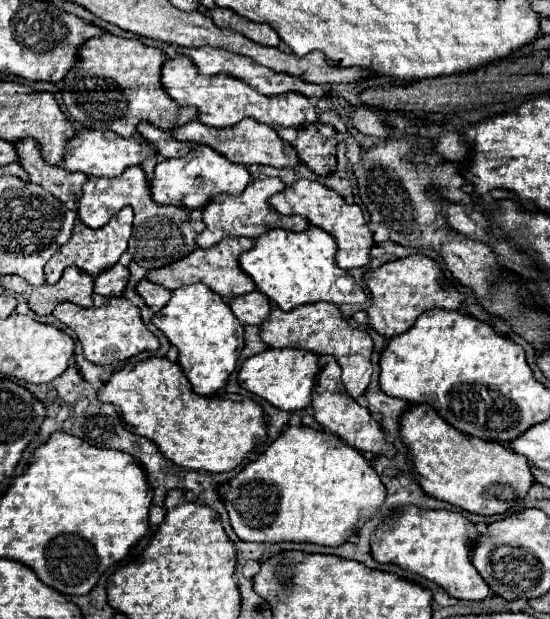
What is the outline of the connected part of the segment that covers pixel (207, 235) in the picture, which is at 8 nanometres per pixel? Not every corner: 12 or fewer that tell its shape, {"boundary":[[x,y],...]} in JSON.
{"boundary":[[252,180],[240,196],[214,196],[204,210],[200,248],[272,228],[306,232],[268,200],[282,180]]}

